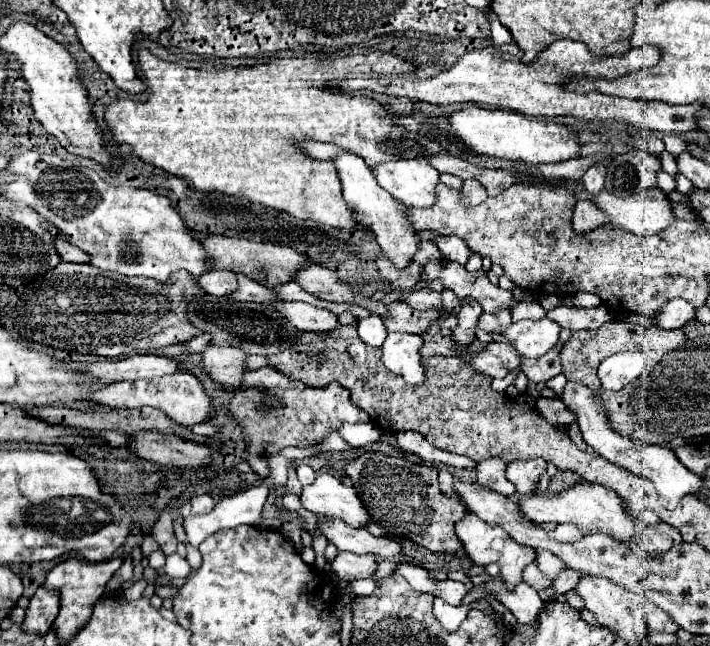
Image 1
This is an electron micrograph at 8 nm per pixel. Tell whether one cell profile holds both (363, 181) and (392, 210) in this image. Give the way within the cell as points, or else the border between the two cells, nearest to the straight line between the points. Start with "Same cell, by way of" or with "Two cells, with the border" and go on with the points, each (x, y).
Same cell, by way of (384, 208)

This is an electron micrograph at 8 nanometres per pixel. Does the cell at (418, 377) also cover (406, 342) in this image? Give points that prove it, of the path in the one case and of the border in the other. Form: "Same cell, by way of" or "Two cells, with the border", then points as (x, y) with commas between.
Same cell, by way of (401, 356)

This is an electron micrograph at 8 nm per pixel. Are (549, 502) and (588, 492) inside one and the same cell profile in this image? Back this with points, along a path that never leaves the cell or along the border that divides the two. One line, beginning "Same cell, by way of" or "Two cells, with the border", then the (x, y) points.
Same cell, by way of (568, 504)

